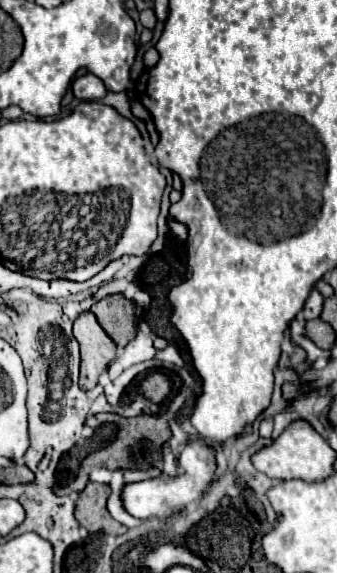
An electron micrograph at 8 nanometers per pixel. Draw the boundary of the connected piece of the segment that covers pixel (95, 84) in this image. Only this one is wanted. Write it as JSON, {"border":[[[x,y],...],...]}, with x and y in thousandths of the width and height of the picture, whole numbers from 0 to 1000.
{"border":[[[258,129],[217,143],[217,164],[234,175],[300,175],[318,164],[318,157],[288,133]]]}

